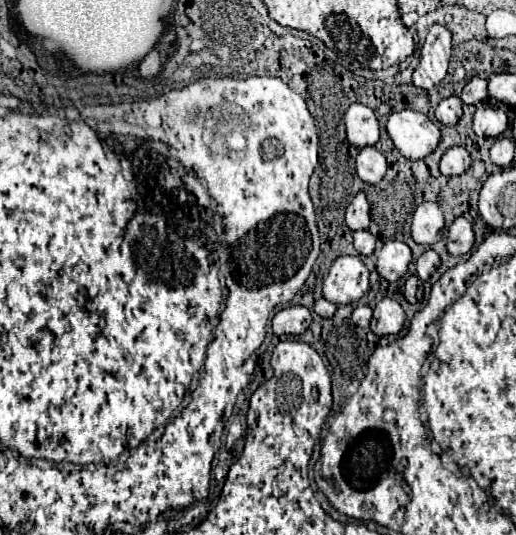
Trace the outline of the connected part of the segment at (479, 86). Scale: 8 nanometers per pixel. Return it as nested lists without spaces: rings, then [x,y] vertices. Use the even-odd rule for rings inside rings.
[[[477,76],[471,78],[461,92],[461,100],[465,104],[479,104],[485,98],[487,98],[487,80],[477,78]]]

